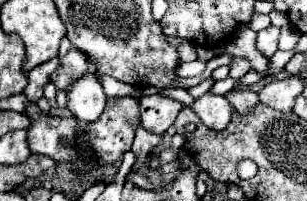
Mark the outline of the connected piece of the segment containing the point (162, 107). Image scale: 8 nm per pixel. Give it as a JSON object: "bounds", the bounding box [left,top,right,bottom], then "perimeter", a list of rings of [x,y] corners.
{"bounds":[139,95,183,135],"perimeter":[[[151,95],[151,97],[141,97],[139,107],[141,107],[141,125],[149,133],[163,135],[175,123],[175,117],[183,105],[163,95]]]}

